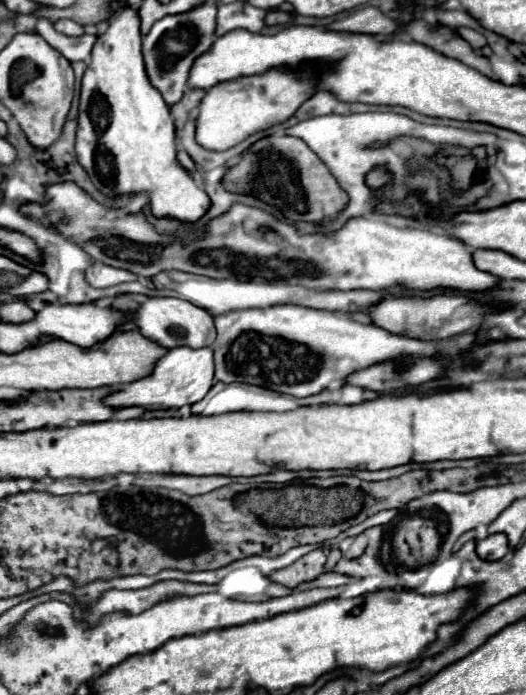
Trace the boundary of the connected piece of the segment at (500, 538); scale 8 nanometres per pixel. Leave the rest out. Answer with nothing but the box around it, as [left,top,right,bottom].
[477,533,509,561]

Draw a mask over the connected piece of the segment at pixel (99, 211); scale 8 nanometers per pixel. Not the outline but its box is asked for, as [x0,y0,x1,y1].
[21,183,501,293]

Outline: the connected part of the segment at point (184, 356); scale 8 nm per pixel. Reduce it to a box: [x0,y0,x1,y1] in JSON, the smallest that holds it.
[103,347,213,409]

